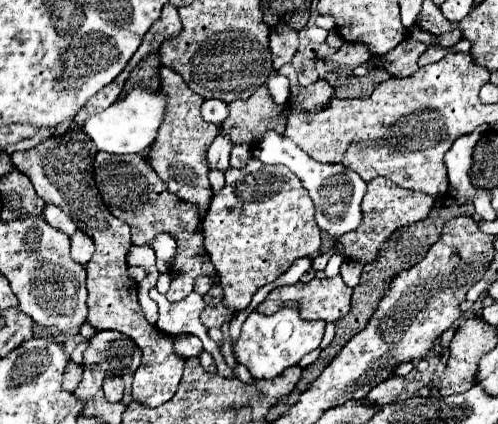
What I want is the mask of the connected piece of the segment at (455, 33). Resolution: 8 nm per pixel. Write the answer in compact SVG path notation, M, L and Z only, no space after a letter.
M451 30L451 32L447 32L447 34L441 34L441 36L437 37L437 42L441 47L451 47L454 44L457 44L461 40L461 30Z

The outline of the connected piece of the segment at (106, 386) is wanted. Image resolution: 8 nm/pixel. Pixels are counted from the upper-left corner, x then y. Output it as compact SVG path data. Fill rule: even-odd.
M121 376L105 378L105 382L103 382L103 390L105 390L105 398L107 398L109 402L119 402L119 400L123 398L123 392L125 392L123 378L121 378Z

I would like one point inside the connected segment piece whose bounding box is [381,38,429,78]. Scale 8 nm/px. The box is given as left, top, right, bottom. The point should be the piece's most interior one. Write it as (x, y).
(402, 61)

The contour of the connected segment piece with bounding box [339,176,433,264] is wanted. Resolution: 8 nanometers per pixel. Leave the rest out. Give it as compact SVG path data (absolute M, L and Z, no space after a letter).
M383 176L373 178L367 184L365 198L363 198L363 212L365 212L363 222L361 222L359 230L343 236L343 242L339 242L339 250L343 250L343 254L349 260L359 260L359 262L367 264L367 262L371 262L371 258L375 258L375 254L381 250L381 244L397 228L423 220L429 214L431 206L433 206L433 198L429 194L425 194L425 192L405 190L405 188L397 186L395 182L383 178Z

